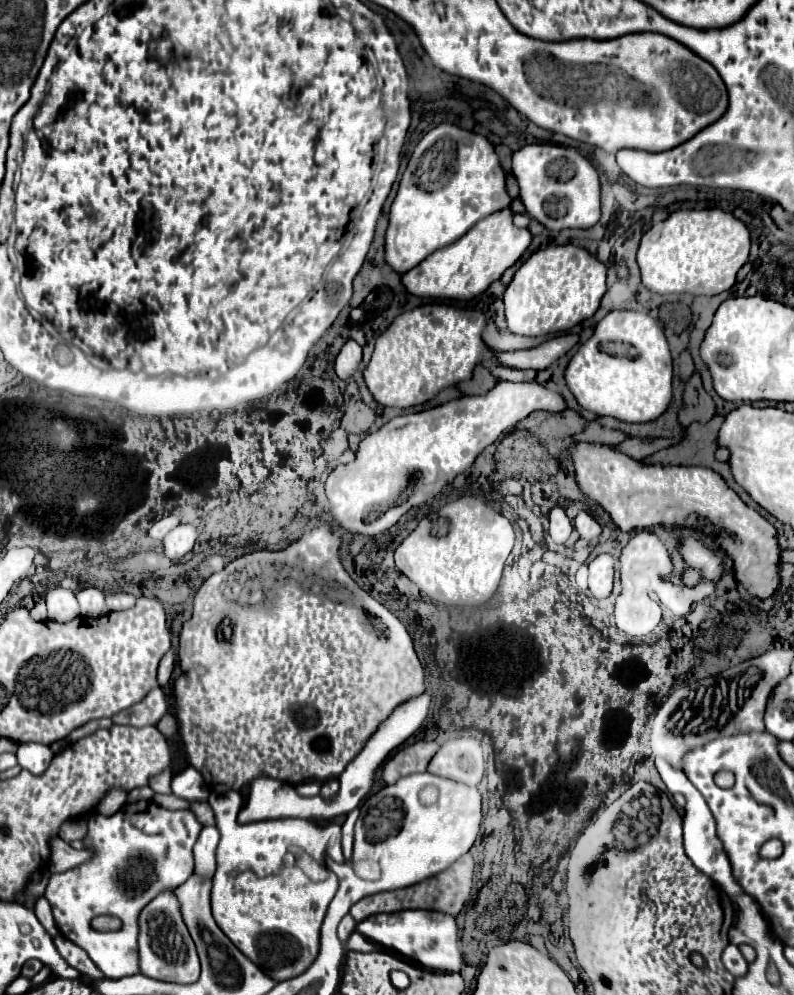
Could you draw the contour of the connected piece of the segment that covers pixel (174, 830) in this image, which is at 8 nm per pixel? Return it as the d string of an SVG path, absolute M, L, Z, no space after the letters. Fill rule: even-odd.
M137 801L137 803L125 803L115 815L93 815L89 819L87 835L83 837L83 845L93 851L93 857L73 869L67 869L63 873L53 873L49 877L49 885L45 891L45 899L51 903L55 925L59 933L79 945L91 961L109 977L109 979L121 979L129 975L139 975L139 913L143 911L145 903L149 899L155 899L159 893L173 889L181 885L191 873L193 873L193 845L199 837L199 831L203 825L195 819L191 811L169 811L153 801ZM99 915L111 915L121 921L121 929L117 931L93 931L91 919Z

